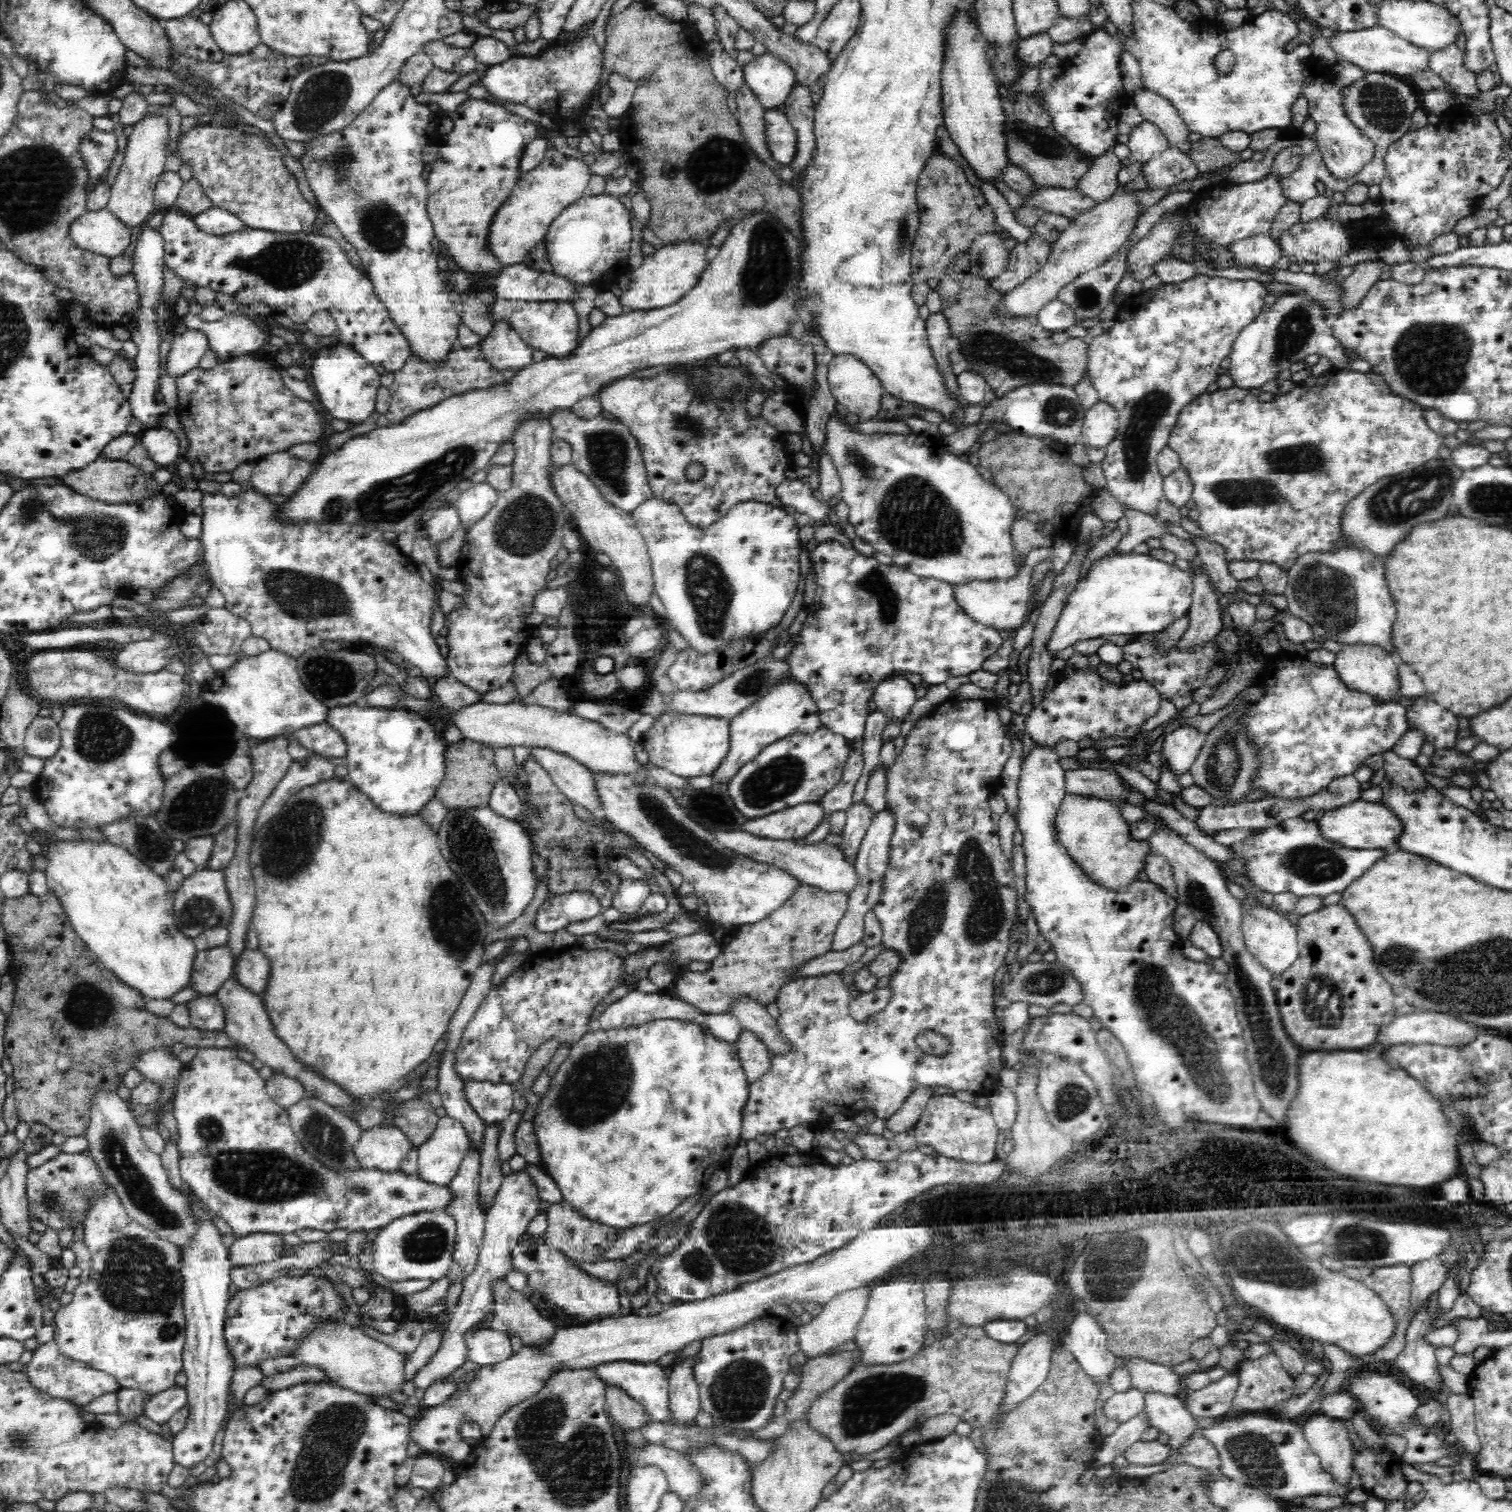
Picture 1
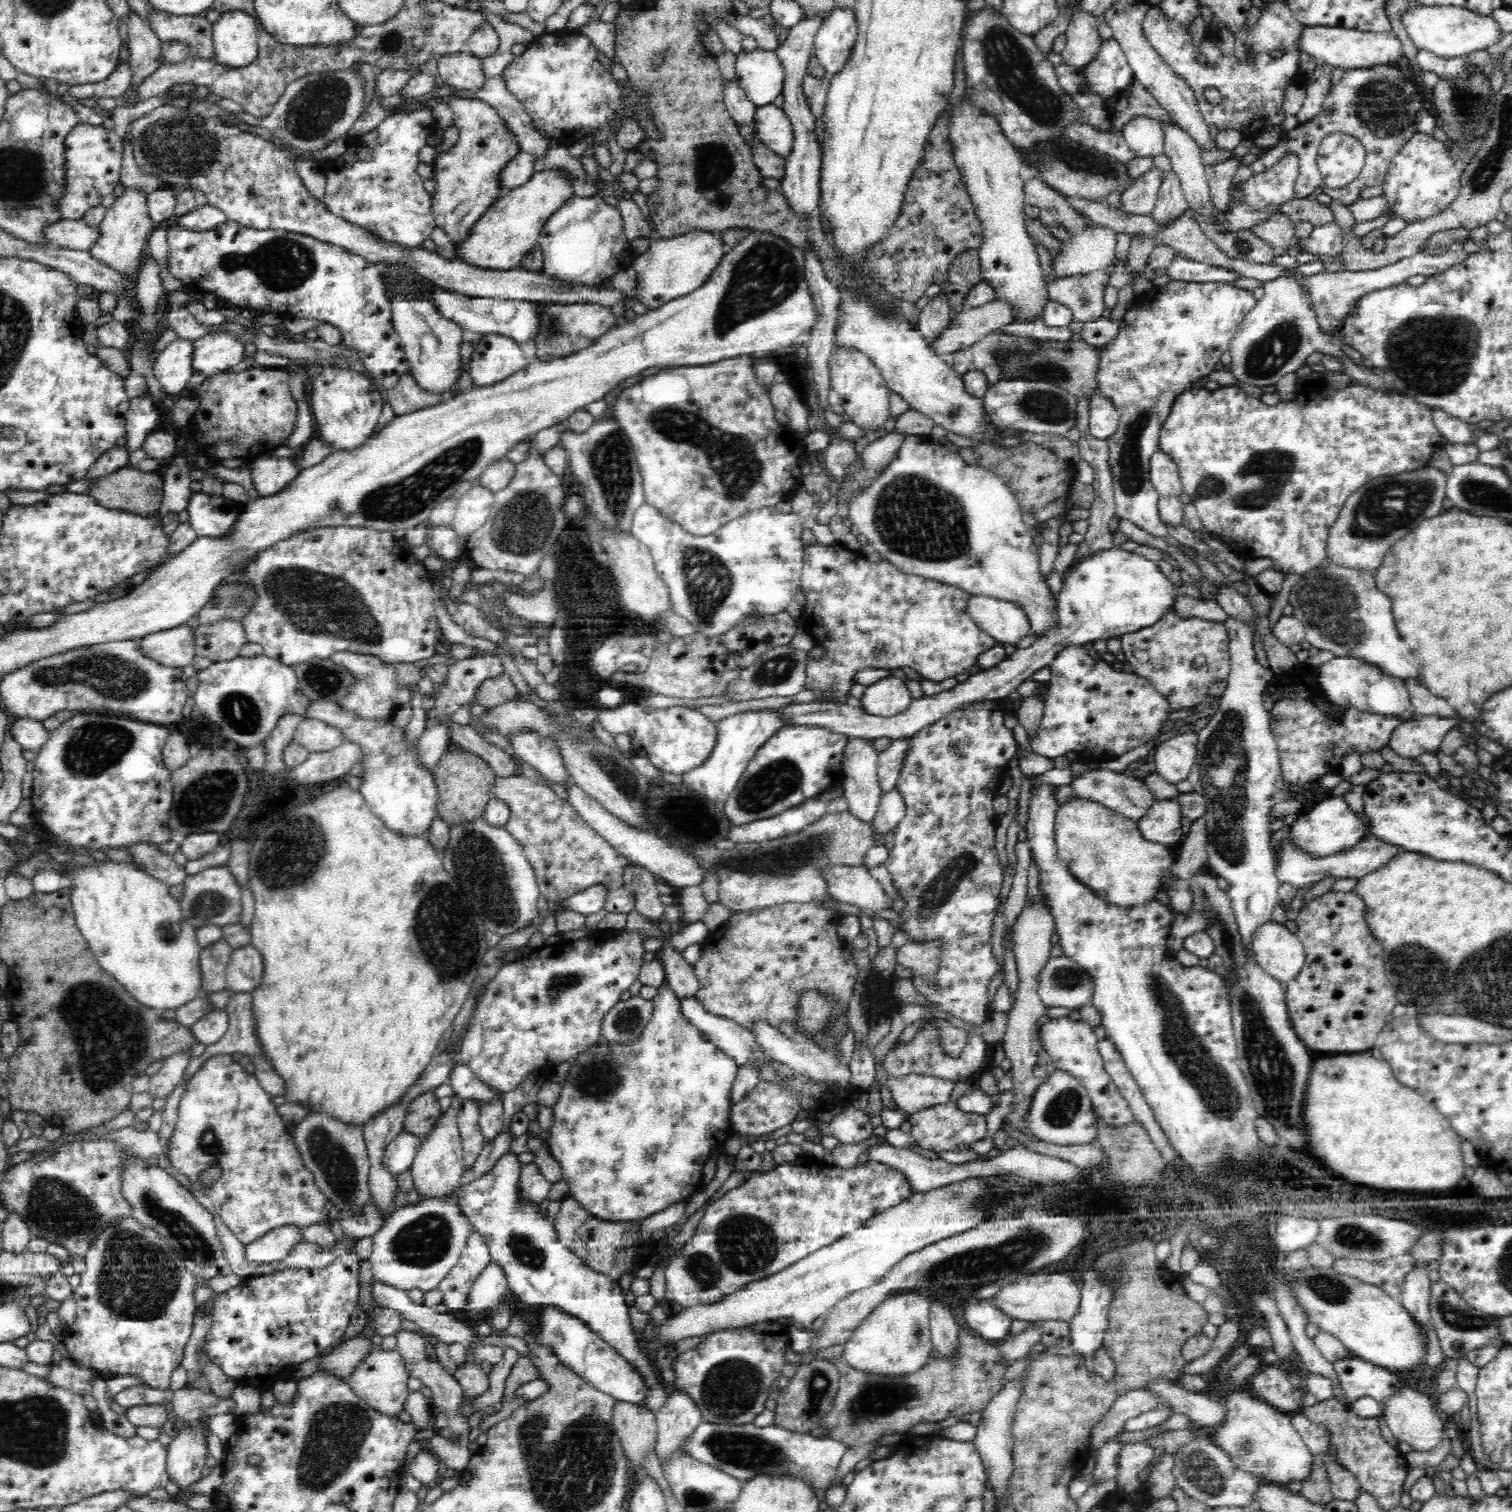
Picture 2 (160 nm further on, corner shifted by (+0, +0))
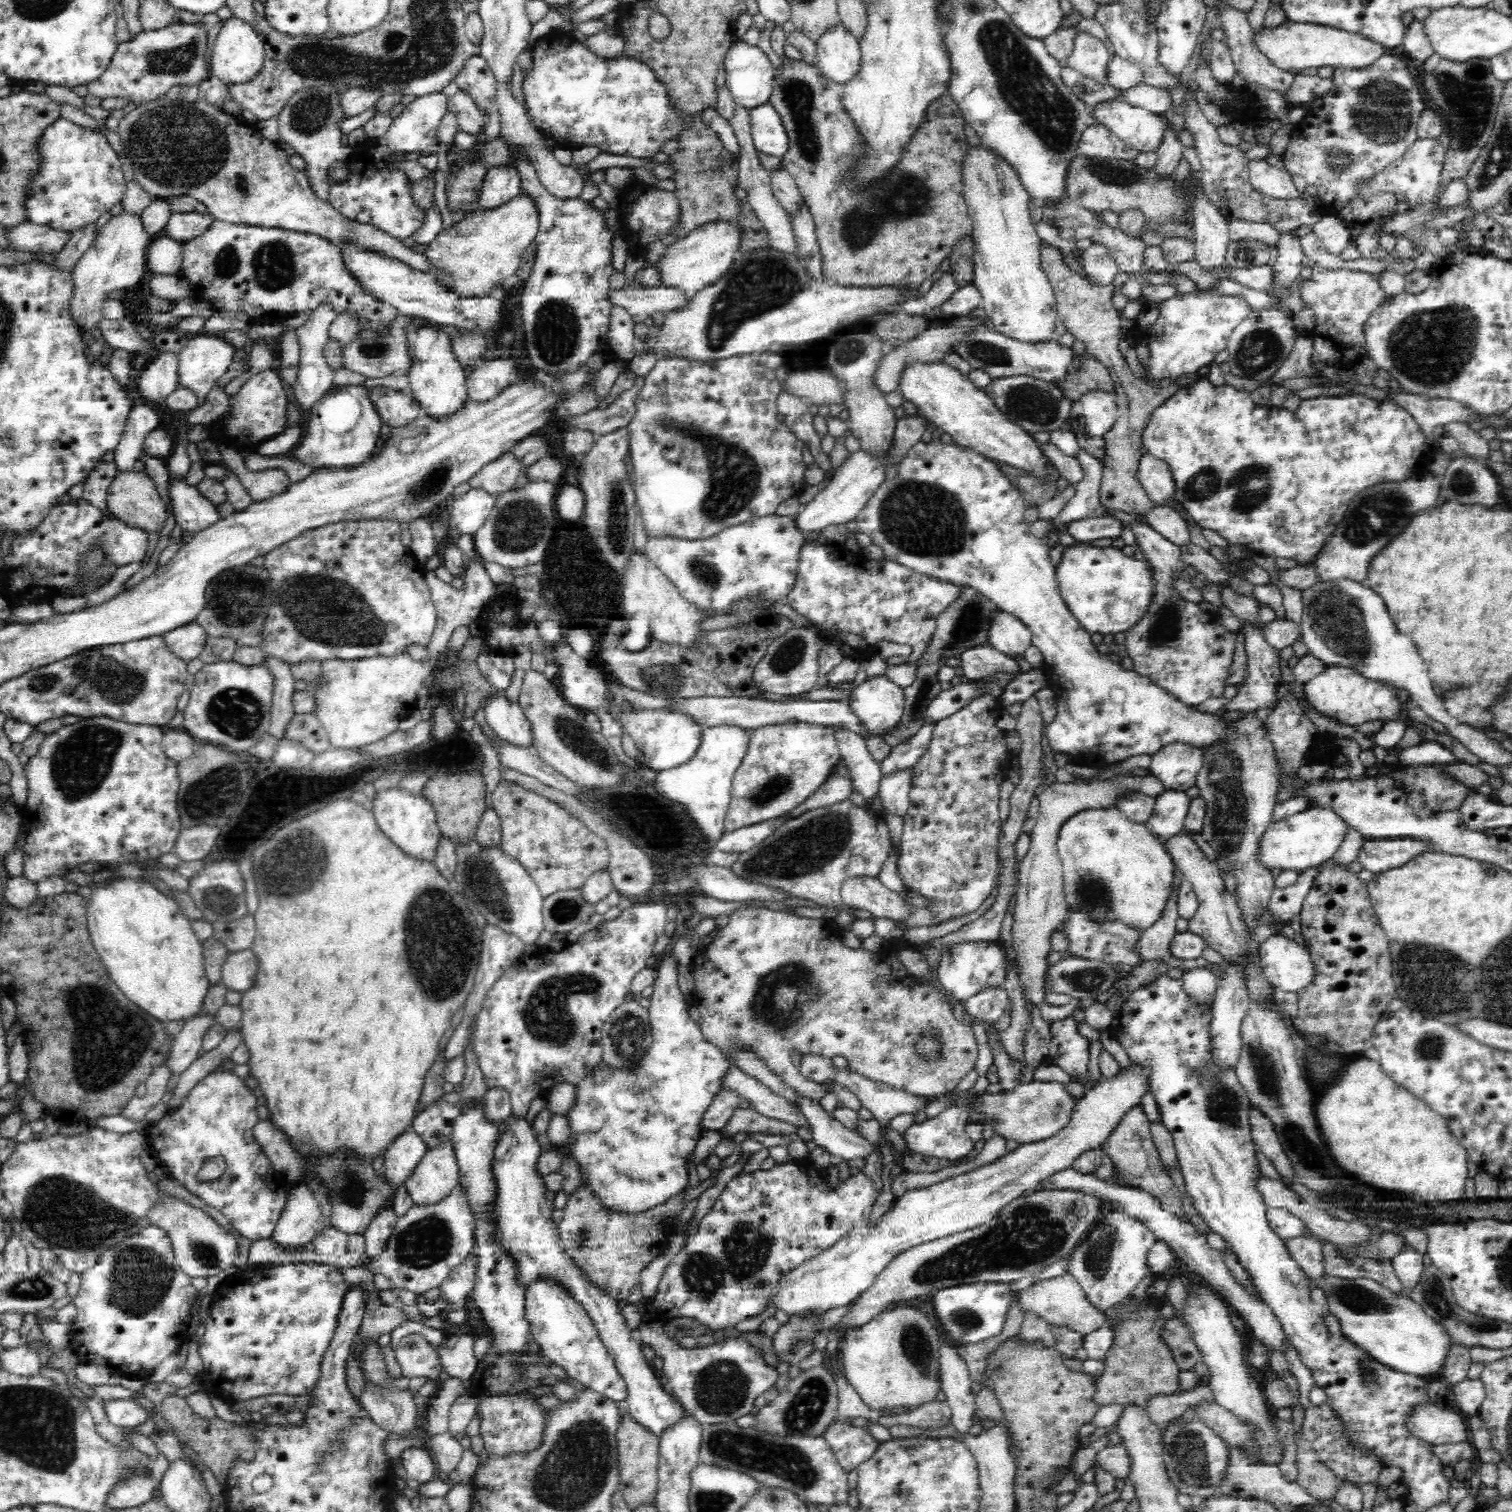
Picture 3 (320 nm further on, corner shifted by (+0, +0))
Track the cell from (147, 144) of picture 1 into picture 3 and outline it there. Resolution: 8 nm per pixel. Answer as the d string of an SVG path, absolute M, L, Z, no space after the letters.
M123 211L120 215L112 217L104 225L90 248L82 255L82 258L78 260L70 272L72 281L74 281L74 294L72 294L69 303L70 317L74 319L78 327L83 330L96 331L98 323L104 319L102 317L102 304L109 298L110 293L114 290L127 289L138 284L138 281L142 278L144 266L146 266L144 254L147 253L147 247L150 243L149 234L142 227L142 221L140 221L138 214L130 214Z

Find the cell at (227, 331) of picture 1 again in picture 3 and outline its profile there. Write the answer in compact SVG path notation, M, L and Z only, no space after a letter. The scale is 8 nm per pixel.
M198 334L191 336L188 345L177 355L178 387L184 387L198 397L197 407L202 407L206 403L216 381L228 370L235 351L236 348L231 343L226 343L218 337Z

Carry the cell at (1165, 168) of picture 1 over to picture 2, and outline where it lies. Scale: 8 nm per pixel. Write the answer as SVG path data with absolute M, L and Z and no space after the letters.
M1152 166L1133 182L1132 188L1128 188L1124 194L1121 194L1120 209L1131 215L1150 215L1155 207L1160 178L1162 178L1162 174Z

